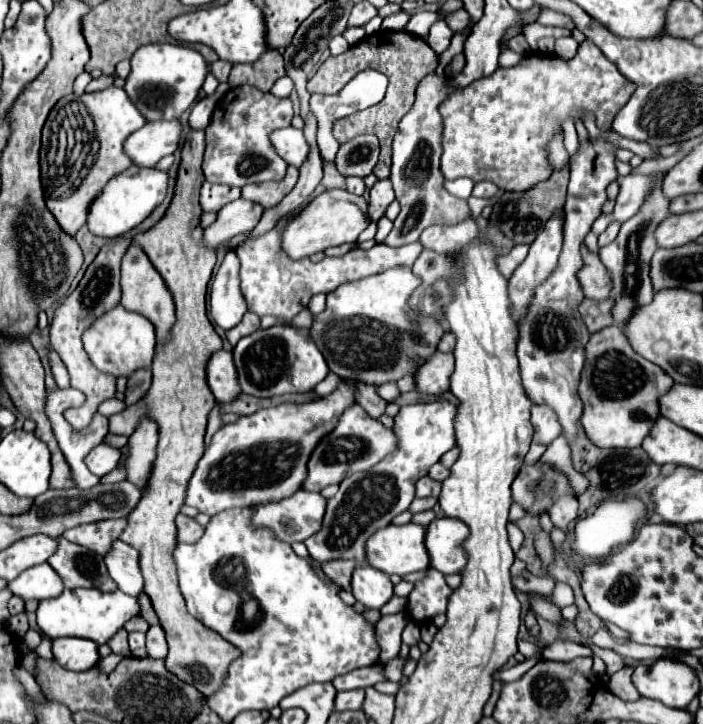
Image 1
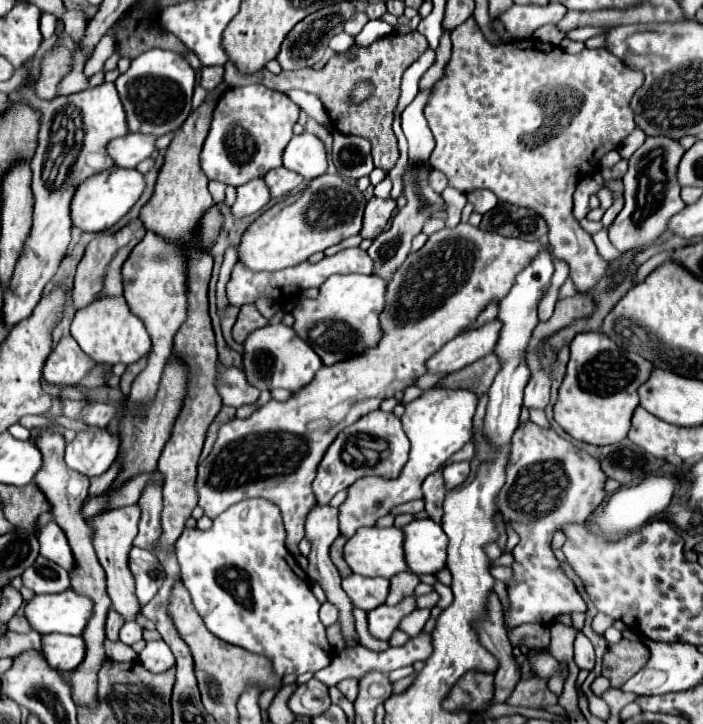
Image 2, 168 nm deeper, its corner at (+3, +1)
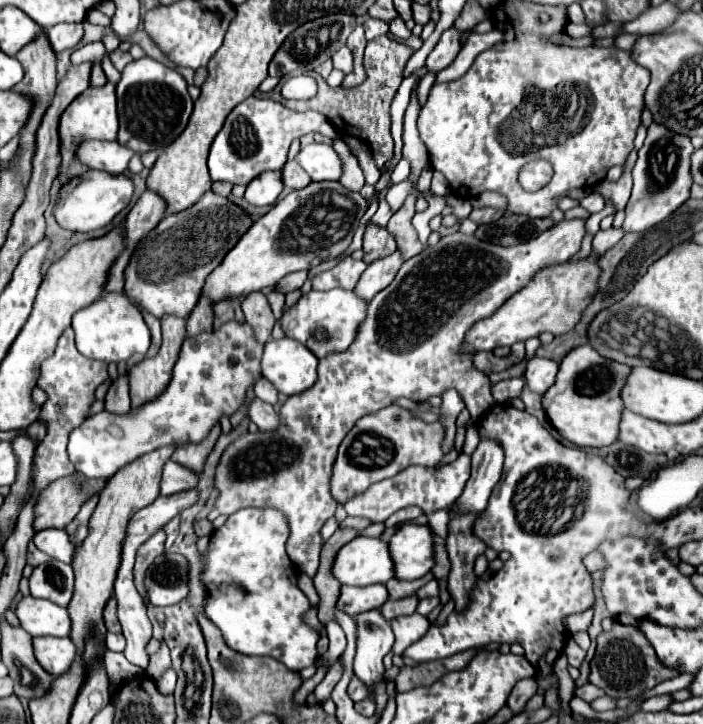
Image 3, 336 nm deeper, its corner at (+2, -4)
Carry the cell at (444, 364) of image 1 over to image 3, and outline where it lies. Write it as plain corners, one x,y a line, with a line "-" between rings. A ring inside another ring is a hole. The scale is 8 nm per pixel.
585,258
575,264
563,262
557,266
547,266
533,276
533,280
513,294
493,316
479,320
467,334
459,348
461,354
475,354
477,350
495,350
499,346
513,346
519,340
529,340
543,332
563,334
573,330
579,322
583,308
591,302
589,298
597,290
597,260

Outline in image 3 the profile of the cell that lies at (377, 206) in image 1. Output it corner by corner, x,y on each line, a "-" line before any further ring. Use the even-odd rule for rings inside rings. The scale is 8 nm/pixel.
367,222
365,234
363,234
363,250
365,250
363,260
367,264
377,260
377,258
383,258
383,256
391,254
395,248
397,248
395,238
387,232
387,228
381,228
373,222

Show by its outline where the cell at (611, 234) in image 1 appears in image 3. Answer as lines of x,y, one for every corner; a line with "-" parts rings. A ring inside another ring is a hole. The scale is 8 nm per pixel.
631,152
629,158
627,158
627,168
623,172
623,176
617,180
617,182
601,182
595,190
605,198
609,200
615,210
625,210
625,204
629,200
629,194
631,194
631,168
635,164
635,158
637,158
637,152

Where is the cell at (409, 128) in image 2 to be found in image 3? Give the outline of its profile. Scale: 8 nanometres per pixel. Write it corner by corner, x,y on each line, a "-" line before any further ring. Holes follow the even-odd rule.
407,178
407,180
403,180
403,182
399,182
399,184
395,184
395,186
391,186
389,188
389,192
387,192
387,202
389,202
389,206
393,208
393,210
399,210
401,206
403,206
403,202
405,202
405,198
409,196
409,190
413,188
413,182

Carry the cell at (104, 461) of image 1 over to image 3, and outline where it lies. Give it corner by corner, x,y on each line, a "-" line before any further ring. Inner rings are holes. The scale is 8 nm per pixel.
227,322
219,330
213,330
213,334
199,334
195,338
187,338
181,346
181,356
173,368
173,378
167,386
167,390
155,400
145,404
141,410
131,410
127,416
117,416
109,412
99,412
91,418
87,418
73,434
69,434
69,458
77,472
81,472
85,478
111,478
119,468
133,462
135,458
157,450
165,444
175,442
177,446
183,446
187,442
201,442
215,422
221,420
223,414
233,414
245,400
245,392
249,386
255,384
255,378
259,372
259,360
263,354
263,346
257,344
253,330
247,324

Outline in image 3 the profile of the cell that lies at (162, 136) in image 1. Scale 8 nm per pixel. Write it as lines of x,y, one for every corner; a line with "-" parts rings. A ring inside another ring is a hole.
99,140
83,142
77,150
79,162
83,162
93,170
103,170
109,174
123,174
133,154
135,154
133,150
127,150
119,142
99,142

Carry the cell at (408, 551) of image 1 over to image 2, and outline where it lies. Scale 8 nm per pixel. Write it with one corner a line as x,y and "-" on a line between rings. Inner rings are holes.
364,527
360,529
348,543
344,545
344,561
352,569
352,573
364,575
364,577
386,577
390,579
392,575
406,571
406,561
404,561
404,533
396,527

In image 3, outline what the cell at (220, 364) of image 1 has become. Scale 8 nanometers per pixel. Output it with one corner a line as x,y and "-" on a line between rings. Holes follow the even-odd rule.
253,398
249,404
249,418
259,426
259,430
273,430
279,422
275,408
259,398

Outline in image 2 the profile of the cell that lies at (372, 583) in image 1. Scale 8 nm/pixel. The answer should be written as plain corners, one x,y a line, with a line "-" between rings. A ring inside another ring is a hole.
350,575
342,579
342,589
350,597
352,605
358,609
364,609
366,613
382,605
388,597
388,579
374,579
374,577
360,577
360,575

